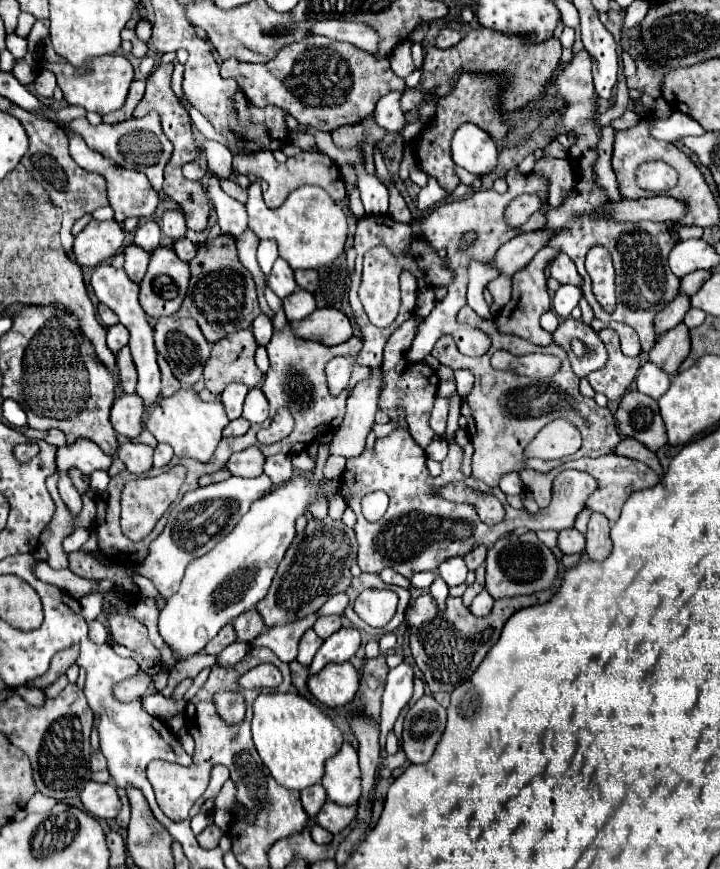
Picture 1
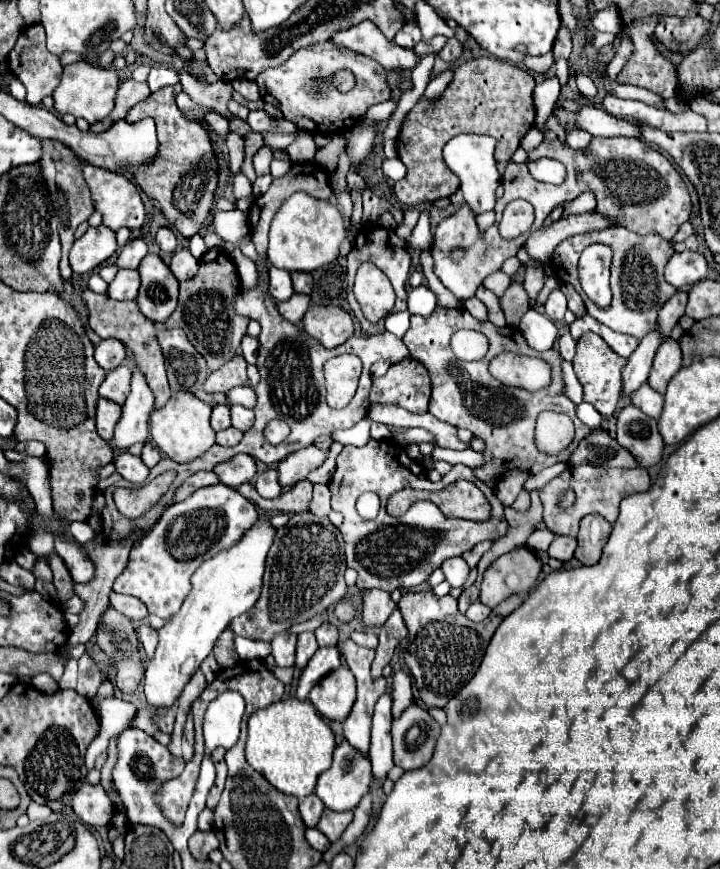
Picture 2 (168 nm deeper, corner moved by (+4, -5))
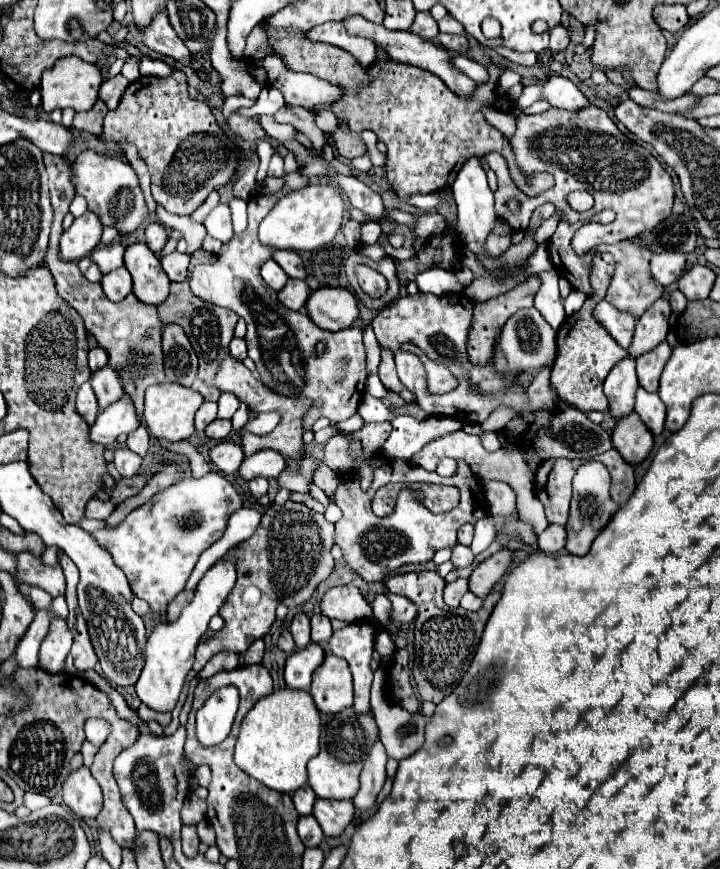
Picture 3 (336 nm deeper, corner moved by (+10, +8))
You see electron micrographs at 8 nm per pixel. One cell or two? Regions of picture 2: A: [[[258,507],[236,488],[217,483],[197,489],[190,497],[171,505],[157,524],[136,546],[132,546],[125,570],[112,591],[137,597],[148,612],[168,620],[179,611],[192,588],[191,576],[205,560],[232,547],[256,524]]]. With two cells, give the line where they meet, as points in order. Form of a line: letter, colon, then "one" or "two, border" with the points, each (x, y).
A: one

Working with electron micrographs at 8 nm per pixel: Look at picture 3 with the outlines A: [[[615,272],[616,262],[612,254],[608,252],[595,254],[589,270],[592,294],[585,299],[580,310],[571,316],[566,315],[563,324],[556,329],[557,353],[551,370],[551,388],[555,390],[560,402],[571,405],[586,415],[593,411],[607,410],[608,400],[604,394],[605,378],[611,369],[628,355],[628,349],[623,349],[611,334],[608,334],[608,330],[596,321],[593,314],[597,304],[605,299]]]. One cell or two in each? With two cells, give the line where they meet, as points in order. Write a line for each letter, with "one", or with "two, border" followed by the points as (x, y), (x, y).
A: one

